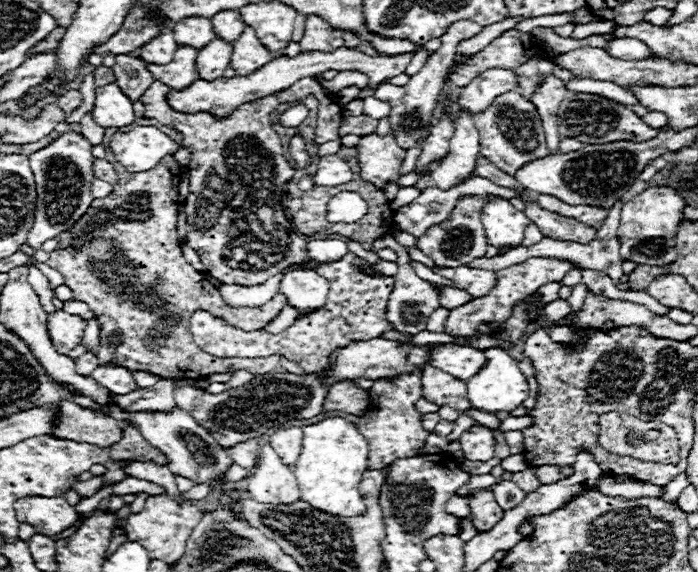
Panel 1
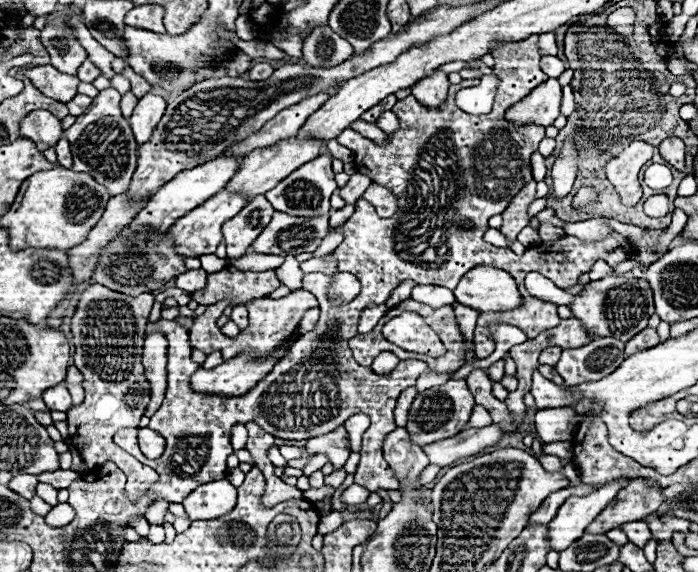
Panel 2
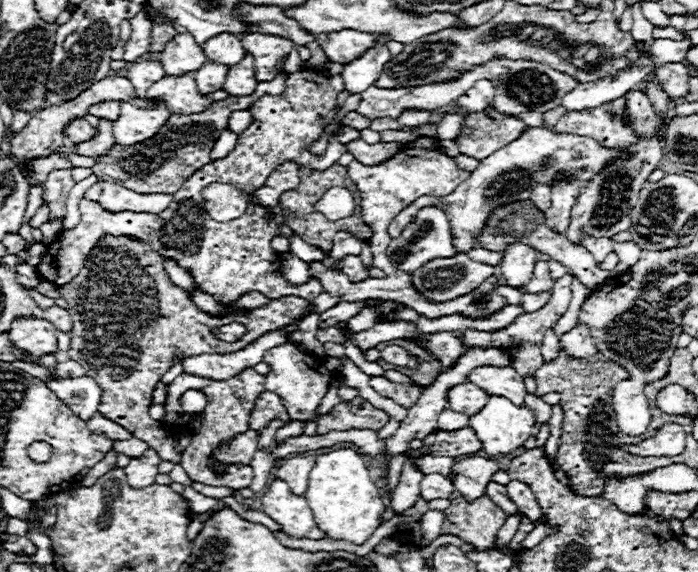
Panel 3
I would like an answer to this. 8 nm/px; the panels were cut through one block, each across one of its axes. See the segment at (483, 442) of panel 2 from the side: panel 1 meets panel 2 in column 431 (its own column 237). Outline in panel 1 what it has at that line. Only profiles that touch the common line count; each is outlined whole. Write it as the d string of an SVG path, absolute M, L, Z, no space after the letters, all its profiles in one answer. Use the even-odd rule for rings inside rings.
M248 440L248 442L240 442L232 448L228 448L228 454L236 460L236 464L240 464L242 468L254 468L258 466L258 454L260 454L260 444L258 440Z

